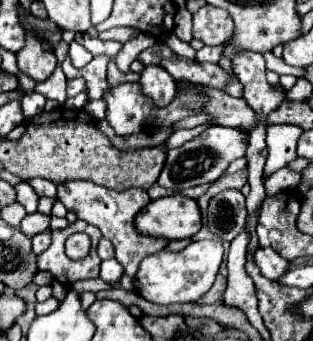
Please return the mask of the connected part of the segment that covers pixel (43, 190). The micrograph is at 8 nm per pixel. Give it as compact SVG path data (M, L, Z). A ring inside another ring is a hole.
M30 178L28 184L36 190L38 196L50 196L50 198L56 196L56 184L50 182L50 180L44 180L44 178Z

